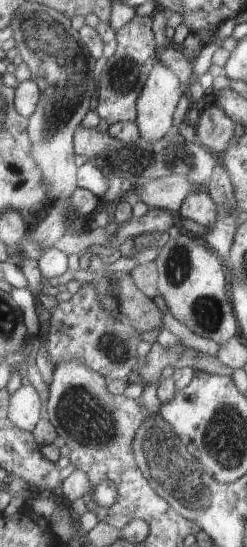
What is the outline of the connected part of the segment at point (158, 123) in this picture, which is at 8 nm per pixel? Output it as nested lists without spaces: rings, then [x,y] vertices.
[[[161,62],[155,63],[137,99],[137,119],[134,122],[139,129],[139,137],[155,142],[173,131],[175,109],[185,92],[172,70]]]

